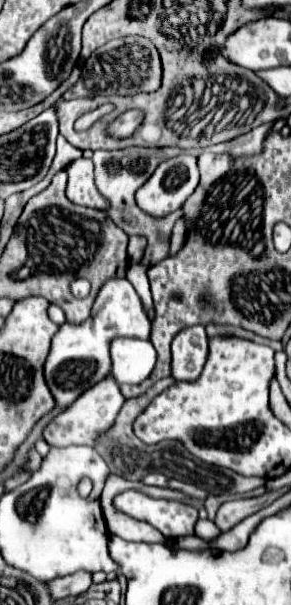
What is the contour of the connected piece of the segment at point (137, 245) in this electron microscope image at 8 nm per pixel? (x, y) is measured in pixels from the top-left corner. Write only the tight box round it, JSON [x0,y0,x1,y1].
[128,236,146,262]

